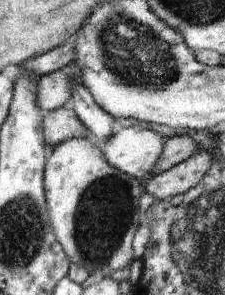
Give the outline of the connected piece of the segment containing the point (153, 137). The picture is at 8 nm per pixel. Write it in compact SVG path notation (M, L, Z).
M135 125L114 131L102 151L119 171L147 180L162 157L163 141L157 131Z

